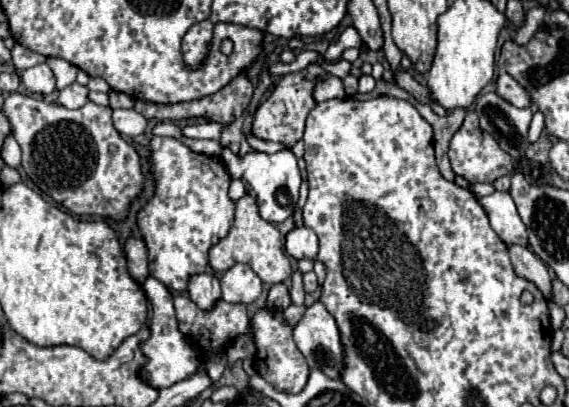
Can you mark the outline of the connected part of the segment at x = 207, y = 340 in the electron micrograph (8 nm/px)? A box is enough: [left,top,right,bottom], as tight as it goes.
[174,296,250,358]

